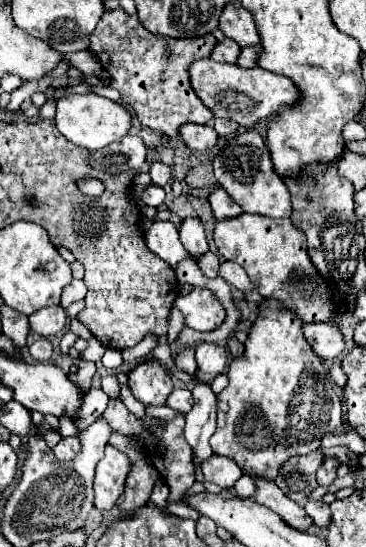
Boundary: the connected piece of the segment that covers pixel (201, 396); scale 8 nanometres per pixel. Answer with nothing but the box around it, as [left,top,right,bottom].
[184,381,216,463]

